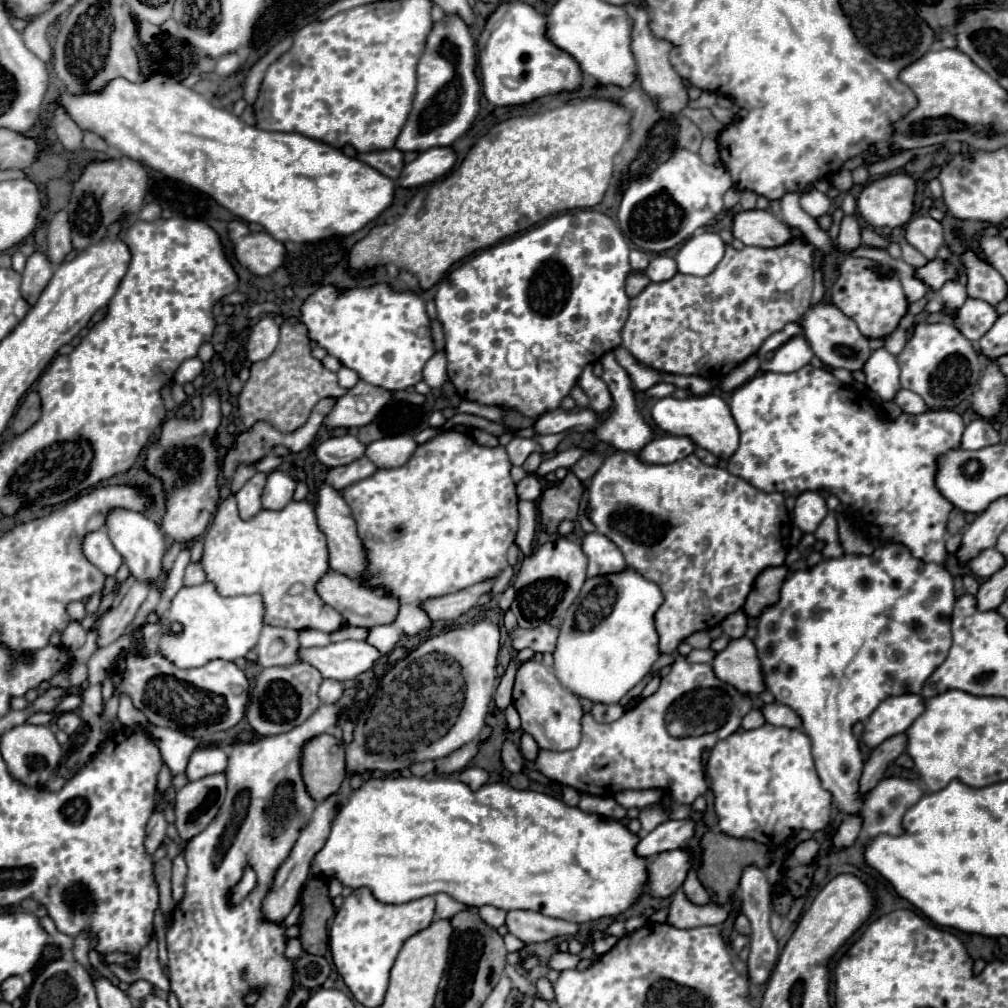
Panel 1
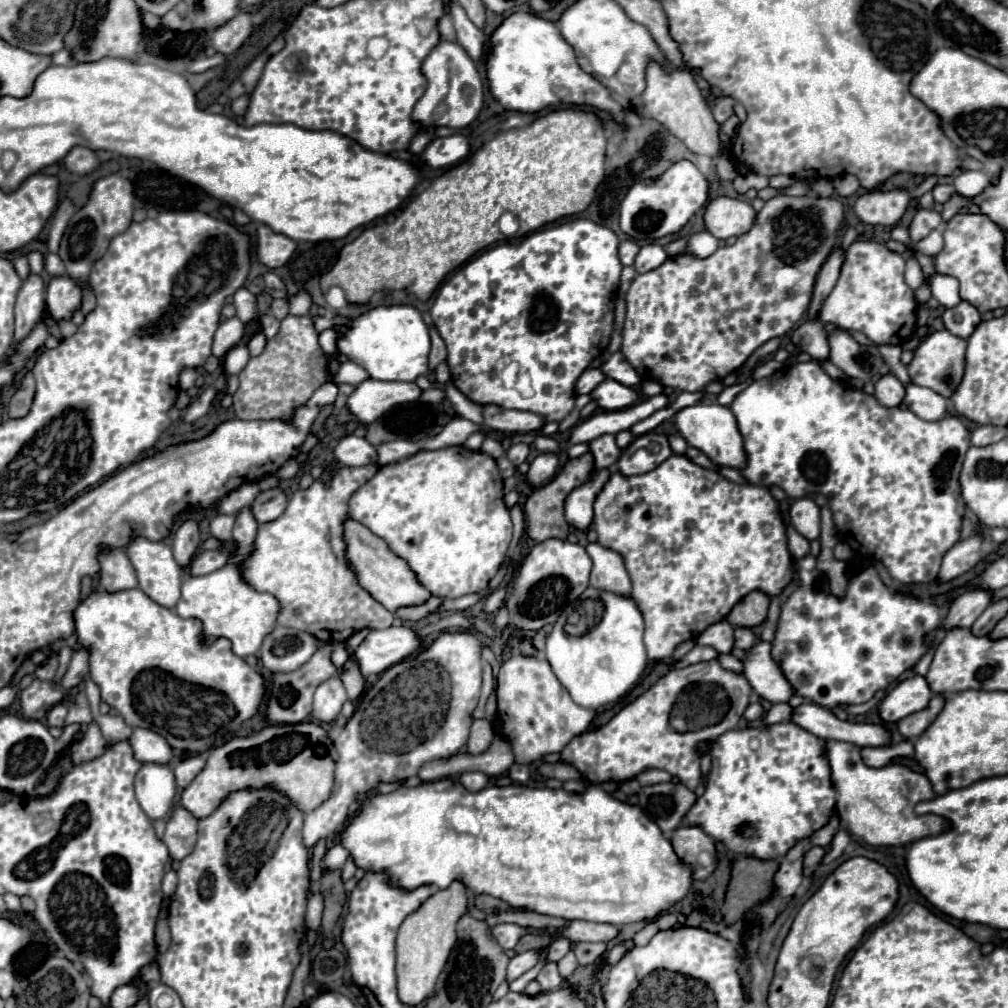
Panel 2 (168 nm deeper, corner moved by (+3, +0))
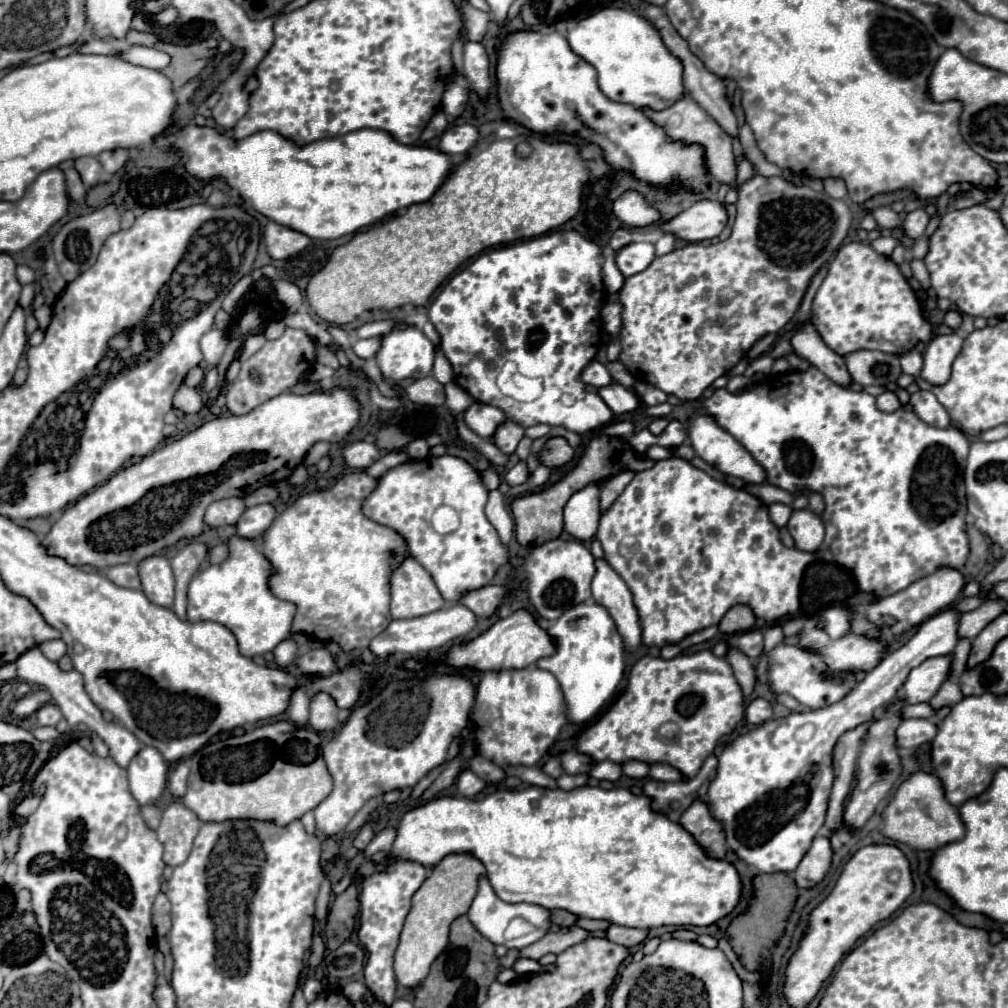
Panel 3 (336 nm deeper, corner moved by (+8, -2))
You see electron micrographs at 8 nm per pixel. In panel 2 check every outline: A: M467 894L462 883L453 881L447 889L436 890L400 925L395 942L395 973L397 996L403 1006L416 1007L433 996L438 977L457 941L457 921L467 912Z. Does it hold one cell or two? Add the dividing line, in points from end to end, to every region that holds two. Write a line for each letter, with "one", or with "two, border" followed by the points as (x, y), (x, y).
A: one

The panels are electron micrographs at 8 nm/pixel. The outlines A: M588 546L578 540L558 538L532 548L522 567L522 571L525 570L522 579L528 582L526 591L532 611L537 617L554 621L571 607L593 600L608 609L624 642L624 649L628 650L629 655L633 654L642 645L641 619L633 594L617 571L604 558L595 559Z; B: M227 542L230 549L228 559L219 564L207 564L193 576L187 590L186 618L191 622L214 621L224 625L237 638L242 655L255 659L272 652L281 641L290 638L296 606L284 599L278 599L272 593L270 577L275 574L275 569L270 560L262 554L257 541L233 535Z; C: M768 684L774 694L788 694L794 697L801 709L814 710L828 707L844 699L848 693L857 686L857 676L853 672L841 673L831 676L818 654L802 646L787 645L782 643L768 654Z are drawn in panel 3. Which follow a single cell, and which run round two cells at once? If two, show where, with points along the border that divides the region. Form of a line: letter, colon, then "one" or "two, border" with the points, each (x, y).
A: two, border (596, 559), (594, 562), (596, 571), (590, 582), (592, 599)
B: one
C: one

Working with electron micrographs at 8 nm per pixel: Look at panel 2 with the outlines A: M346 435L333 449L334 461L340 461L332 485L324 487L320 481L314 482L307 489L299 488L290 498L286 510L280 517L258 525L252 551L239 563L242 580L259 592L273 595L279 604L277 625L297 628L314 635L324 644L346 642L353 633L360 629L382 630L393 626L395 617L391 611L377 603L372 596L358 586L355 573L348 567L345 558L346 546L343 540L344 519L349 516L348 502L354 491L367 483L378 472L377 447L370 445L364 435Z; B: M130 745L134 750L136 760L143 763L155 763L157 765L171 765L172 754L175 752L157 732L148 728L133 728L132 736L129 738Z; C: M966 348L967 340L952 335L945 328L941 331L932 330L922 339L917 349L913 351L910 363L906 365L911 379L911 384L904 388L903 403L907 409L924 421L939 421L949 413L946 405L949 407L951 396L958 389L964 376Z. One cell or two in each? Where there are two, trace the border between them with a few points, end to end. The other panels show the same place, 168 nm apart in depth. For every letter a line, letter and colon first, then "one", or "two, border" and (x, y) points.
A: two, border (375, 461), (361, 465), (340, 466)
B: one
C: two, border (911, 384), (926, 386), (949, 401)

